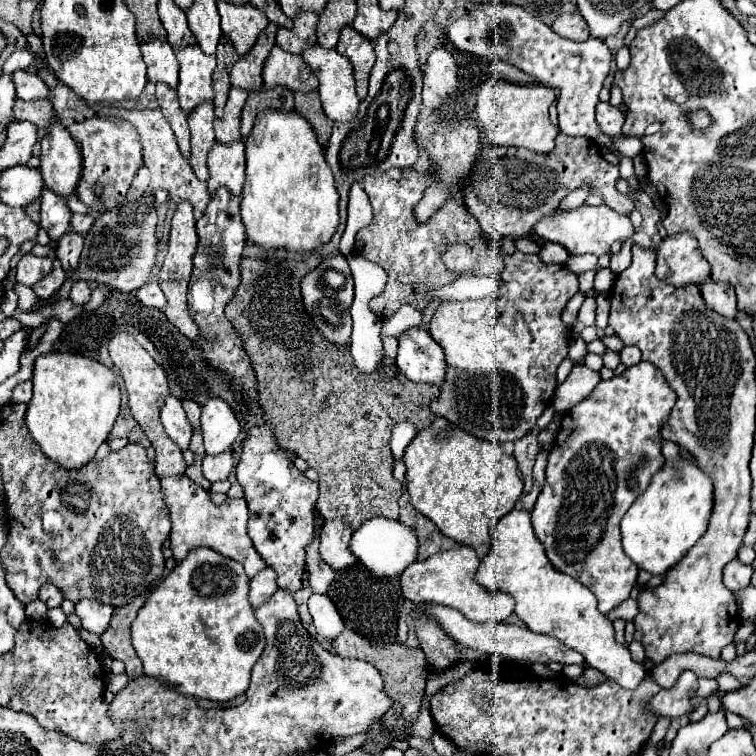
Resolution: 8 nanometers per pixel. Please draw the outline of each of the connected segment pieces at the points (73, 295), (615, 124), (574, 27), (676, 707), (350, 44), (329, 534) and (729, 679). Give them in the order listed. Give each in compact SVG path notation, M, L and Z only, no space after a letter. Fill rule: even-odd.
M76 282L74 286L72 286L72 290L70 290L70 300L72 302L76 302L76 304L86 304L86 302L90 302L90 294L92 294L92 290L90 290L90 286L88 286L88 282Z
M600 102L596 106L596 122L602 134L606 134L610 140L614 140L616 136L622 134L622 126L624 126L624 114L610 106L610 102Z
M568 12L568 14L558 16L552 24L552 30L570 40L588 40L590 38L588 24L580 16L580 12Z
M690 670L682 672L680 678L676 680L676 684L672 688L660 690L648 704L650 710L654 710L654 714L658 716L682 716L688 714L694 704L694 694L698 690L698 676Z
M344 26L340 32L340 40L336 50L350 58L354 66L354 78L356 78L356 90L358 98L364 100L368 92L368 78L370 70L374 66L374 44L360 32L356 32L352 26Z
M334 518L330 522L324 522L324 526L320 530L320 556L334 570L352 566L356 562L356 556L352 556L352 552L348 548L352 534L354 532L348 526L346 518Z
M720 674L720 676L718 676L718 692L720 692L720 696L722 696L724 692L736 690L736 688L740 688L740 686L742 686L742 682L740 682L736 676L732 676L732 674Z

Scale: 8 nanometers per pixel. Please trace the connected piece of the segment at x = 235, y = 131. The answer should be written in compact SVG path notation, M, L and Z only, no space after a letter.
M236 86L230 88L230 96L228 102L224 106L224 116L214 120L214 132L216 132L216 140L220 142L232 142L232 140L240 140L240 112L242 106L248 98L246 90L238 90Z

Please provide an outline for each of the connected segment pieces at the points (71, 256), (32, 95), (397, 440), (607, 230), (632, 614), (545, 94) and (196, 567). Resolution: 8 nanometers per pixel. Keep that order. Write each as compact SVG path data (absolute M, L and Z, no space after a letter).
M70 230L56 244L56 258L62 262L62 268L68 274L74 272L76 266L78 266L80 252L82 252L82 242L84 242L84 236L74 232L74 230Z
M18 70L14 72L14 84L16 84L16 96L24 102L32 102L32 100L46 100L50 90L48 86L32 74L26 74L26 70Z
M398 422L392 430L392 438L390 438L390 448L394 458L402 458L406 446L410 444L410 440L416 436L416 426L412 422Z
M580 206L576 210L570 210L566 214L550 214L548 218L542 218L536 224L536 234L548 242L556 242L562 244L570 254L607 254L615 242L624 244L626 240L632 240L632 236L636 234L632 222L628 216L616 214L612 212L608 206Z
M628 598L626 602L622 602L616 610L612 610L608 614L610 620L616 620L616 618L624 618L624 620L634 620L638 614L638 602L634 598Z
M492 76L480 88L476 100L476 114L484 126L486 138L498 146L522 146L534 152L552 152L557 125L550 122L548 108L554 104L554 90L542 84L512 84L504 78Z
M212 548L192 550L176 568L152 590L132 622L132 644L144 664L144 674L172 684L178 692L212 702L226 702L248 690L250 670L264 650L264 630L254 618L248 602L248 576L244 568L214 552Z

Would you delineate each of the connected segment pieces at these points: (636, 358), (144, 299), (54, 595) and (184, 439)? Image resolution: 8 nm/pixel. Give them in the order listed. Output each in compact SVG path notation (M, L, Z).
M624 346L620 350L620 360L622 360L624 366L632 366L632 364L640 362L640 350L638 350L638 346Z
M148 282L148 284L144 284L144 286L136 292L136 298L138 298L144 306L150 306L150 308L164 308L164 306L166 306L166 296L164 296L164 292L160 290L158 282Z
M44 584L42 588L40 588L40 596L38 596L42 602L46 602L46 606L48 608L58 608L60 604L62 604L62 594L60 594L60 590L54 586L54 584Z
M168 396L166 404L162 408L162 426L166 434L182 448L188 450L190 436L192 436L192 426L186 418L186 412L176 396Z

